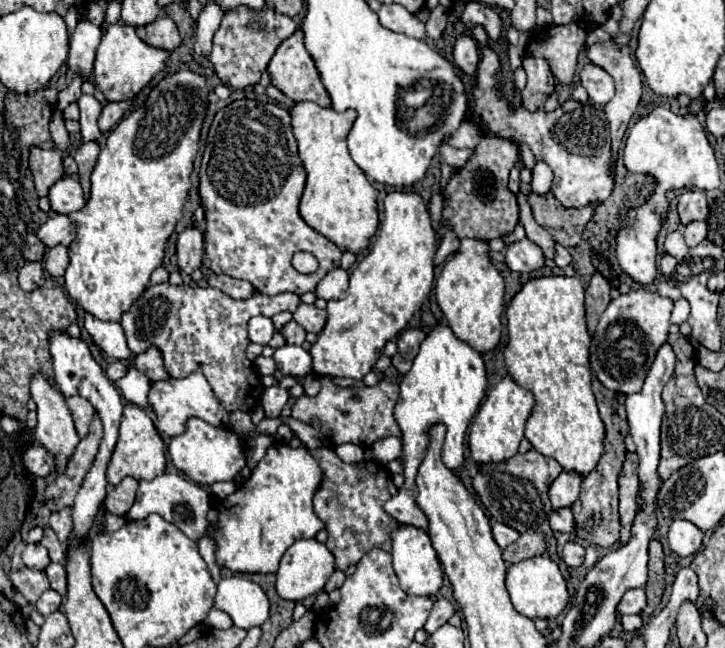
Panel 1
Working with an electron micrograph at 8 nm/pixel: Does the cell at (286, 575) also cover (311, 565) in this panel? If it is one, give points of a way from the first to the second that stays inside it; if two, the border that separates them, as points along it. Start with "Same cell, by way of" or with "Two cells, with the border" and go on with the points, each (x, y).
Same cell, by way of (299, 567)

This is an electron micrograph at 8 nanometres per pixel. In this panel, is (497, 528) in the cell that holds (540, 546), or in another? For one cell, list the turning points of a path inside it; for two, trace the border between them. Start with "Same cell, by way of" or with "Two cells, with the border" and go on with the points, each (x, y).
Two cells, with the border (503, 550), (506, 549), (508, 545), (514, 543), (514, 541), (517, 541), (519, 534)

